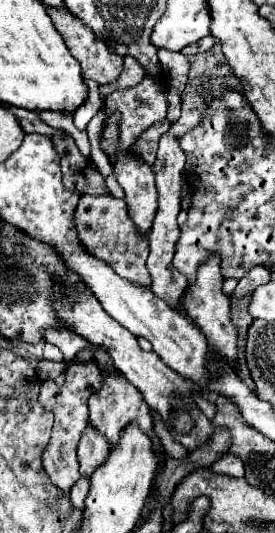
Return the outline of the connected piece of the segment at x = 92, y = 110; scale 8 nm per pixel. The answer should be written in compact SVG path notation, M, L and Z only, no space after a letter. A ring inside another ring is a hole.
M87 79L85 83L89 85L89 101L73 115L73 123L75 123L75 127L81 129L81 131L87 127L87 123L95 117L95 113L97 113L97 111L101 109L101 105L103 105L101 95L99 95L99 83L95 83L95 81L91 81L91 79Z

